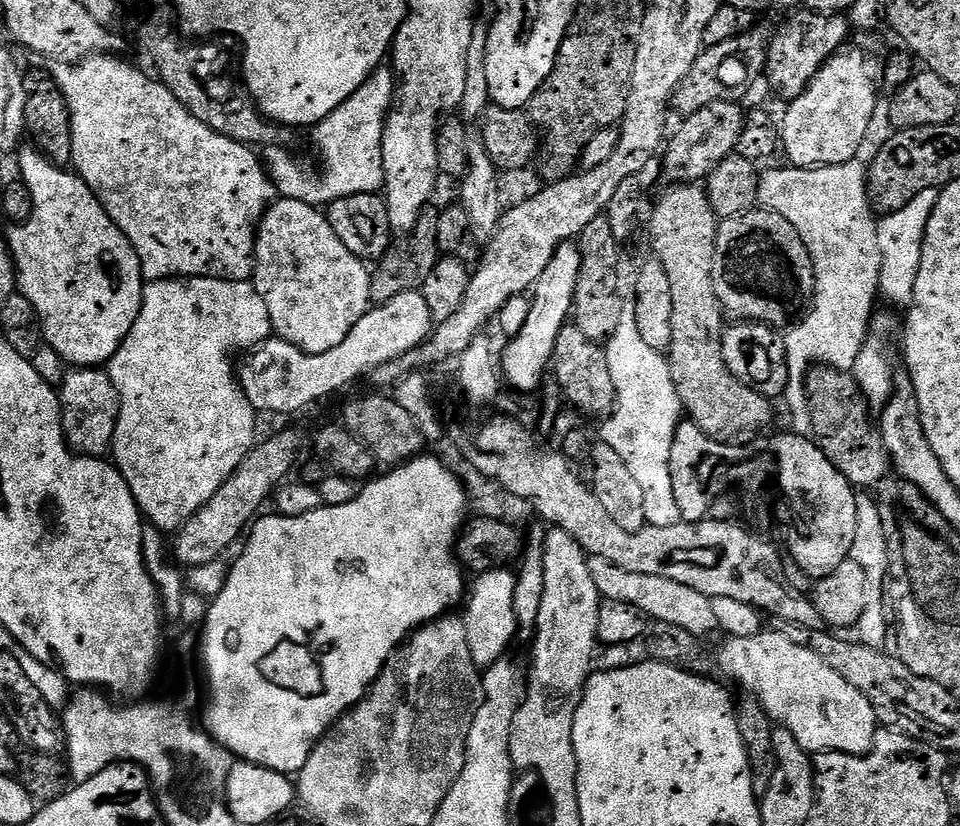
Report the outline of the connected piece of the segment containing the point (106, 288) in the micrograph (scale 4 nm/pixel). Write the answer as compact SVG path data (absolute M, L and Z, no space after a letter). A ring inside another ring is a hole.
M35 146L21 147L18 158L20 172L24 175L21 176L22 182L34 198L32 217L24 224L15 225L6 237L16 265L19 295L34 306L47 347L54 349L65 364L77 368L107 365L118 346L122 346L126 334L130 334L140 313L142 280L136 275L139 264L132 258L131 245L122 230L108 217L100 199L85 186L75 171L57 168ZM112 276L120 276L121 284L115 284Z

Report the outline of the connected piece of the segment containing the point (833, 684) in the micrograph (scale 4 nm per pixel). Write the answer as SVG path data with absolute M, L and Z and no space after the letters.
M762 630L750 638L737 636L725 639L718 652L718 668L744 687L745 693L755 696L765 712L777 725L788 728L794 738L809 754L845 752L847 756L862 756L873 751L878 721L870 702L857 688L850 686L817 652L790 642L778 630Z

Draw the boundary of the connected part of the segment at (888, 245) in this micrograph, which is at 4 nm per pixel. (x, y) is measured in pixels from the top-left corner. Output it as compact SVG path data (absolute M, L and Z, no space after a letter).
M934 188L922 190L914 202L906 202L902 210L894 210L879 217L876 225L878 234L878 250L880 251L880 290L879 295L884 296L896 308L907 309L914 298L914 282L918 282L918 266L922 262L922 246L926 238L926 226L930 222L930 214L934 214L934 206L940 197L939 191Z

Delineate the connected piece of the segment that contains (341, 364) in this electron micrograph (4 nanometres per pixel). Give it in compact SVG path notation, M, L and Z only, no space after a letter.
M423 291L397 292L389 297L385 304L369 307L367 314L358 318L358 326L346 334L346 342L334 346L334 350L326 350L326 354L303 352L279 338L257 344L238 364L238 379L250 406L260 414L300 412L342 391L359 376L367 377L378 366L419 348L434 331L430 306L426 306Z

